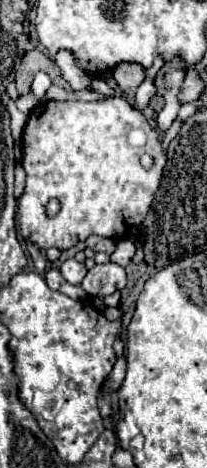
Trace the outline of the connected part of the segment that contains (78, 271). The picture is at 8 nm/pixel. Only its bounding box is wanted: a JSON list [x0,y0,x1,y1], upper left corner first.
[60,258,86,284]

